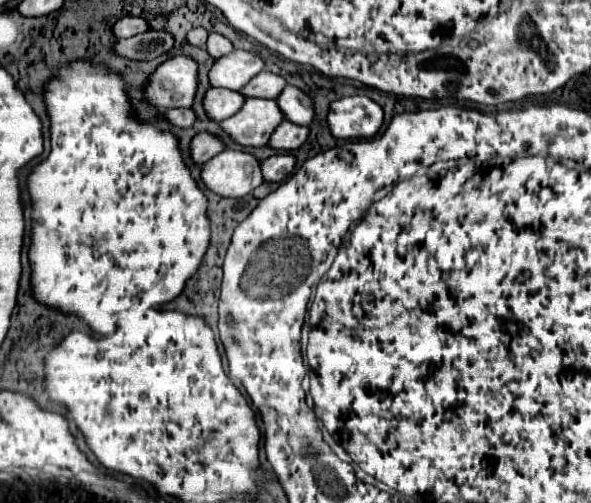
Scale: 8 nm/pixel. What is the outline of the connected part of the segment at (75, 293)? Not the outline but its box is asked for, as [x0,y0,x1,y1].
[28,58,212,334]

